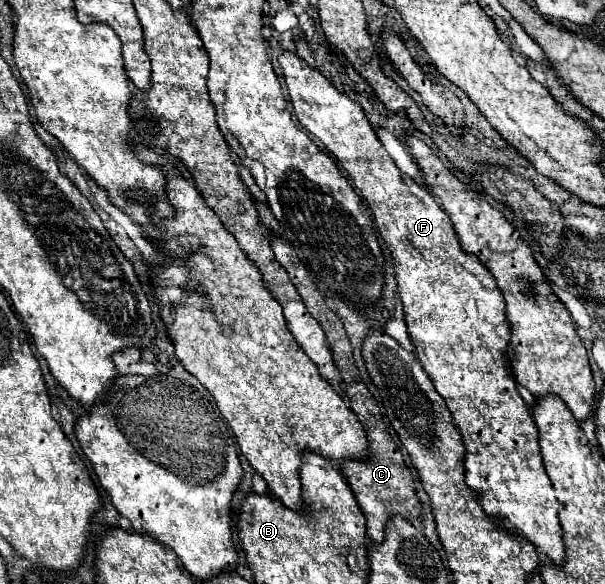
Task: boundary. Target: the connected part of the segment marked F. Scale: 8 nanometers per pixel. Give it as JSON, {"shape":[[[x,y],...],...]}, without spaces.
{"shape":[[[282,52],[282,54],[278,56],[278,62],[280,62],[282,70],[284,70],[284,80],[286,80],[286,86],[288,86],[290,100],[292,100],[292,106],[294,106],[294,112],[296,112],[298,122],[300,122],[312,136],[316,136],[316,138],[324,144],[324,148],[326,148],[330,154],[334,154],[336,160],[342,164],[342,168],[348,172],[348,176],[350,176],[354,188],[360,190],[360,194],[364,196],[366,204],[370,206],[370,212],[372,212],[372,216],[374,216],[374,226],[376,226],[378,234],[380,234],[382,240],[388,244],[388,250],[390,250],[390,254],[392,254],[394,268],[396,268],[398,294],[400,294],[400,300],[402,300],[406,326],[408,326],[408,332],[410,332],[410,340],[412,340],[412,344],[414,344],[414,348],[416,348],[414,352],[416,352],[418,360],[422,362],[424,370],[428,372],[428,376],[432,378],[432,382],[434,382],[438,394],[440,394],[440,396],[444,398],[444,402],[448,404],[448,410],[450,410],[450,414],[452,414],[452,422],[454,422],[454,426],[456,426],[456,428],[460,430],[460,434],[462,434],[462,442],[464,442],[464,448],[466,448],[466,452],[464,452],[464,476],[466,476],[466,484],[468,484],[474,492],[478,492],[478,502],[482,504],[484,512],[490,514],[504,530],[528,538],[528,540],[530,540],[534,546],[538,546],[554,564],[562,564],[562,560],[564,560],[564,542],[562,542],[562,530],[560,530],[560,522],[558,522],[558,502],[556,502],[556,496],[554,496],[550,478],[548,478],[548,474],[546,474],[546,470],[544,470],[544,464],[542,464],[542,454],[540,454],[540,446],[538,446],[538,430],[536,430],[536,424],[534,424],[534,420],[532,420],[530,408],[528,408],[528,406],[524,404],[524,400],[520,398],[520,394],[518,394],[518,390],[516,390],[516,384],[514,384],[514,378],[512,378],[512,374],[508,372],[506,362],[504,362],[504,348],[506,348],[508,338],[510,338],[510,326],[506,324],[504,298],[502,298],[502,294],[500,294],[500,290],[498,290],[498,286],[496,286],[496,282],[494,282],[494,276],[490,276],[490,270],[488,270],[486,266],[478,264],[476,256],[462,252],[460,242],[458,242],[458,236],[456,236],[456,232],[454,232],[454,228],[452,228],[452,222],[450,222],[448,214],[440,208],[440,204],[436,204],[434,196],[432,196],[428,190],[420,188],[408,174],[404,174],[404,172],[398,170],[398,166],[394,164],[394,160],[388,156],[388,152],[386,152],[386,150],[382,148],[382,144],[378,142],[378,138],[376,138],[376,134],[374,134],[374,130],[372,130],[372,126],[370,126],[370,122],[368,122],[368,118],[366,118],[366,114],[364,114],[364,110],[362,110],[360,104],[352,102],[352,100],[346,98],[340,90],[332,88],[332,82],[330,82],[326,76],[322,76],[320,72],[316,72],[312,66],[308,66],[304,60],[300,60],[294,52]]]}

